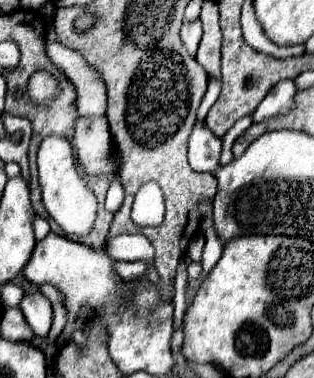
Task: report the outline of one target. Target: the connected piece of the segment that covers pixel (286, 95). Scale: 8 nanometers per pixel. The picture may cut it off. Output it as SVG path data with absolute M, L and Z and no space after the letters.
M283 80L279 86L273 86L253 112L253 122L263 122L267 118L291 112L291 108L295 106L295 96L297 96L295 80Z

